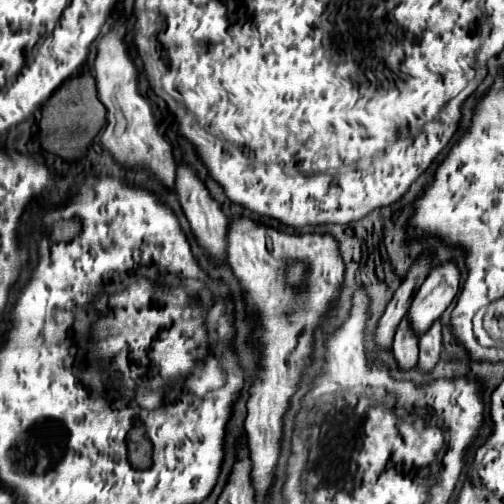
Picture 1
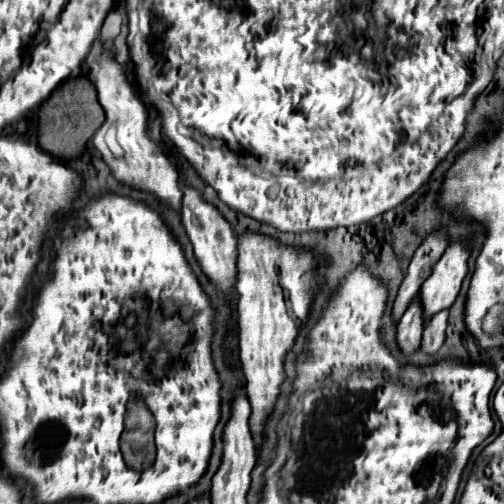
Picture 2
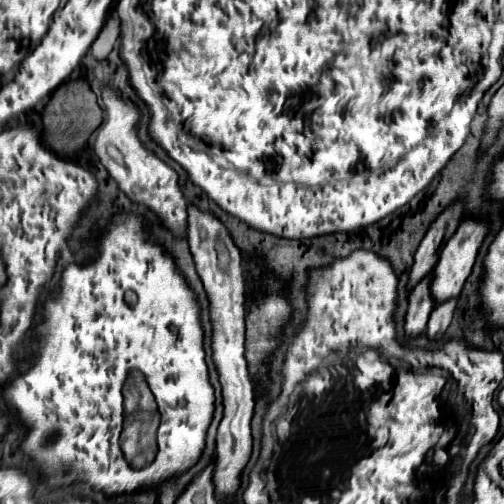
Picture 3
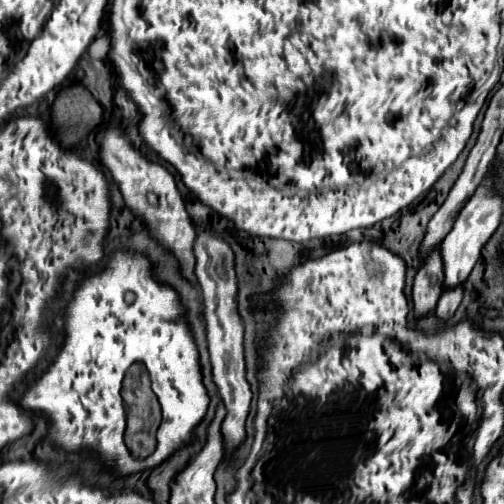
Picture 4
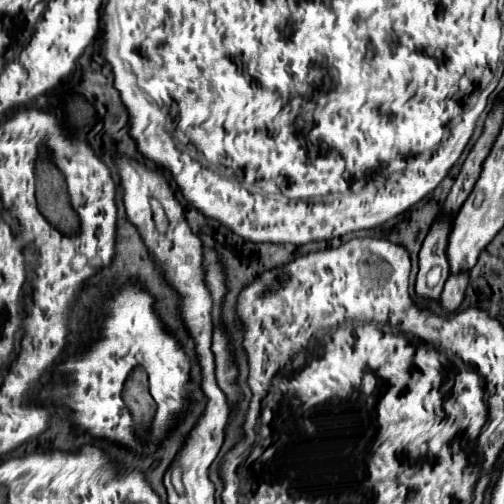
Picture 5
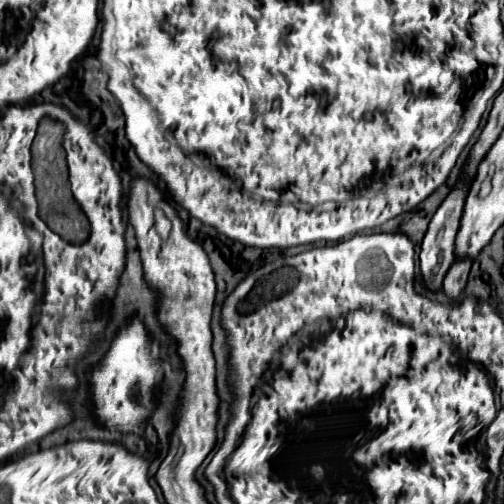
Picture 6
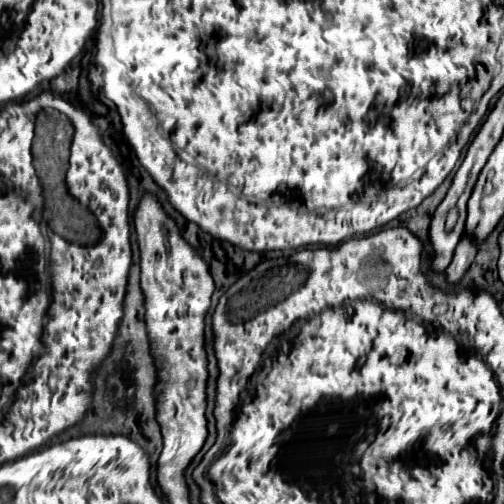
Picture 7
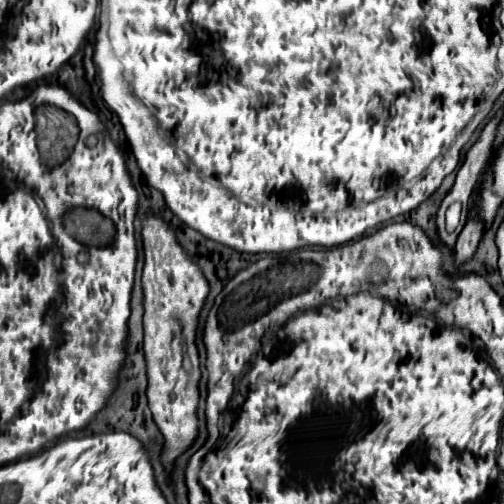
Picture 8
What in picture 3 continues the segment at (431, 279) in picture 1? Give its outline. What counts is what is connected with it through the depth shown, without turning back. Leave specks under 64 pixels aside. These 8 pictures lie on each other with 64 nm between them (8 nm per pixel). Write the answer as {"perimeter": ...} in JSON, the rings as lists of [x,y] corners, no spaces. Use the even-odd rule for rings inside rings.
{"perimeter":[[[464,220],[464,222],[458,226],[456,234],[448,240],[448,244],[444,244],[444,248],[442,248],[442,252],[440,252],[440,258],[438,258],[438,264],[434,266],[434,272],[432,272],[434,276],[432,276],[432,280],[430,280],[430,294],[432,294],[434,306],[444,304],[444,302],[448,302],[448,300],[452,300],[452,298],[458,298],[458,294],[460,294],[460,290],[462,290],[466,278],[468,278],[470,272],[472,272],[472,264],[474,264],[474,260],[476,260],[478,248],[480,248],[480,244],[482,244],[486,232],[488,232],[486,224],[474,222],[474,220]]]}

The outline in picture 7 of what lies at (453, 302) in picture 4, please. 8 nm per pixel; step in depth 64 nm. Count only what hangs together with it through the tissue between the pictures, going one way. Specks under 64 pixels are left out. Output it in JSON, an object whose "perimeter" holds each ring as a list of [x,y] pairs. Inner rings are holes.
{"perimeter":[[[462,238],[460,244],[456,246],[456,254],[454,254],[452,264],[446,268],[446,278],[450,284],[458,284],[462,280],[462,276],[466,274],[470,264],[474,262],[474,256],[476,256],[476,244],[468,238]]]}

